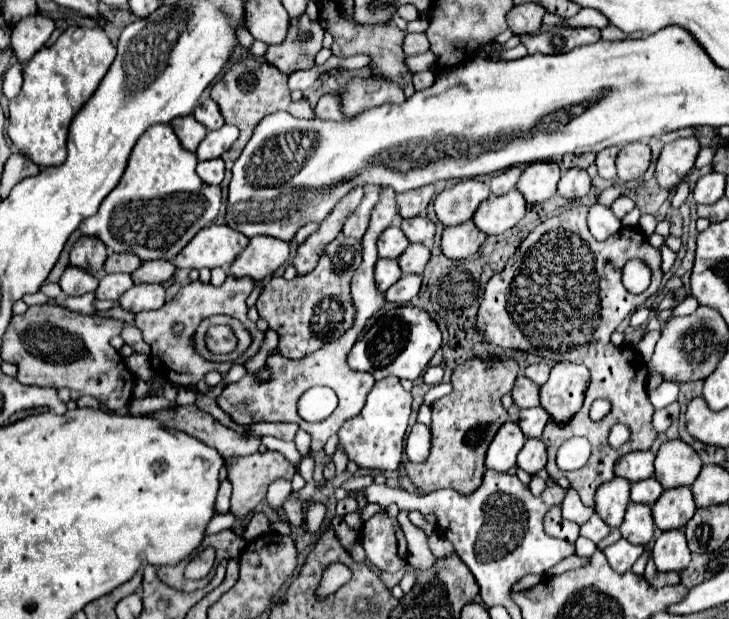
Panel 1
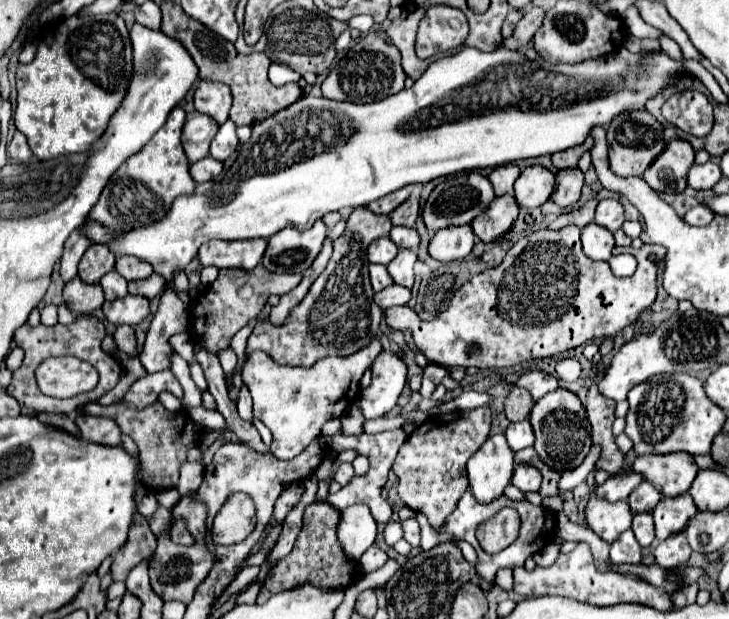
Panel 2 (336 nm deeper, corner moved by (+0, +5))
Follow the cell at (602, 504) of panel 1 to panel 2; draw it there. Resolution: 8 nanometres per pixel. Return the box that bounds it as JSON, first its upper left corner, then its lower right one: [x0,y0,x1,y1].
[585,493,631,543]

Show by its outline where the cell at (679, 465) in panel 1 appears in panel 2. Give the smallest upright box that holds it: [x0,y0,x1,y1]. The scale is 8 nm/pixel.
[631,453,699,497]

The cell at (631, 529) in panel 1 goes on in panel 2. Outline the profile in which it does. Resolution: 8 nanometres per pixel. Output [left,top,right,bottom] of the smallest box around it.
[631,513,655,547]

